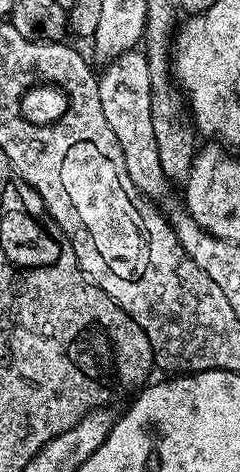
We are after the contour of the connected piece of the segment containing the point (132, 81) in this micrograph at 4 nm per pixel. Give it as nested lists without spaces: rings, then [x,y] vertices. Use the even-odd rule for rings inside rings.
[[[131,52],[122,54],[113,61],[107,61],[104,66],[106,71],[101,71],[98,79],[98,95],[100,96],[100,108],[104,108],[104,116],[108,119],[108,125],[112,127],[112,132],[116,132],[116,140],[120,140],[120,148],[124,152],[124,164],[128,168],[128,176],[130,177],[131,184],[138,190],[139,195],[146,197],[147,194],[150,198],[162,198],[166,194],[166,186],[168,187],[168,182],[160,168],[160,156],[156,152],[156,136],[152,132],[152,112],[150,111],[150,69],[148,68],[146,60],[147,57],[145,53]]]

